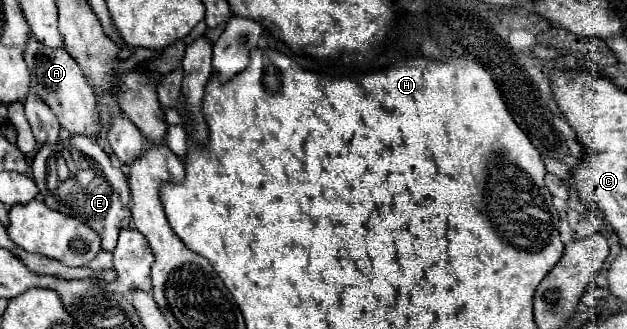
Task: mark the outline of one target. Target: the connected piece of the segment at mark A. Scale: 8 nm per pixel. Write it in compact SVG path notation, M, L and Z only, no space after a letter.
M30 39L24 59L30 69L32 91L52 109L52 113L58 117L60 127L66 129L70 135L98 137L102 131L102 125L100 125L96 95L92 93L92 87L88 85L82 69L66 53L66 49L50 49L40 45L36 39Z

